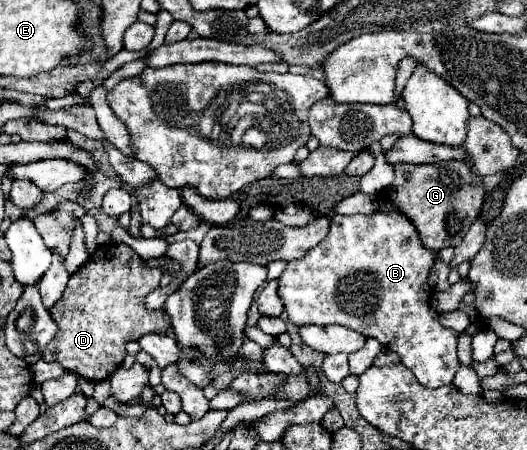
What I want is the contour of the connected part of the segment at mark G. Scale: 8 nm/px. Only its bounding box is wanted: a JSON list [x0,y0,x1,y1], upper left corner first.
[386,160,484,252]

